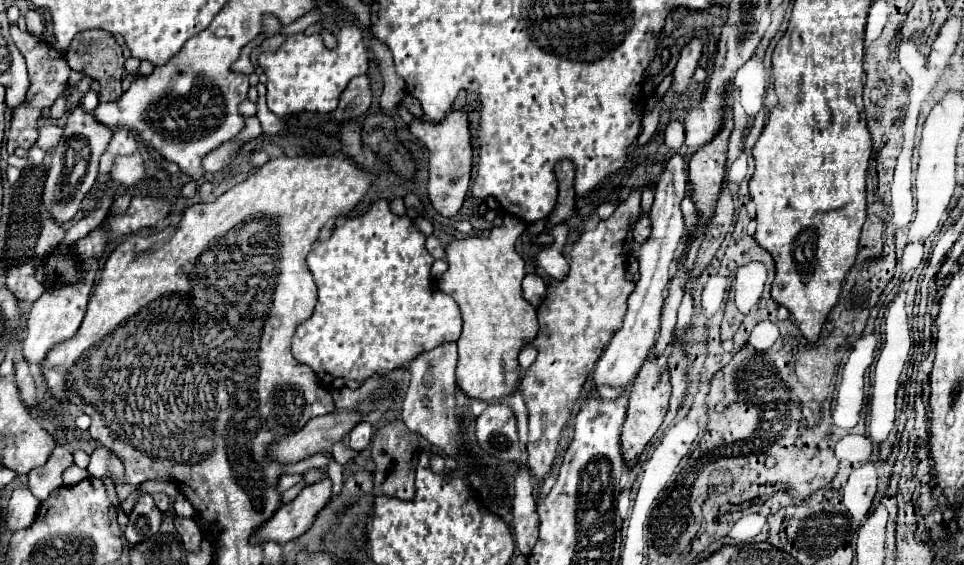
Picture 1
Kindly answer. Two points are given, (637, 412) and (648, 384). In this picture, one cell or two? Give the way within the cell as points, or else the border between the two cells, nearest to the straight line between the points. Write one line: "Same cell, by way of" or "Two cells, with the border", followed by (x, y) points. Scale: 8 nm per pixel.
Same cell, by way of (649, 399)

